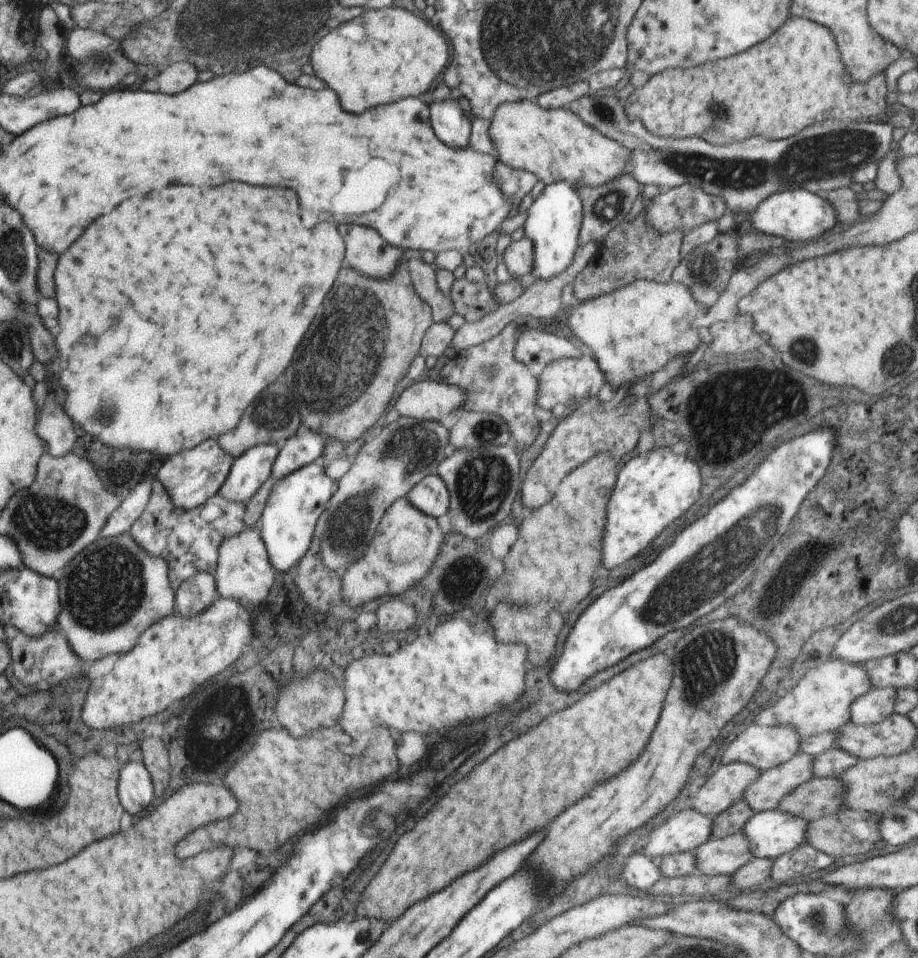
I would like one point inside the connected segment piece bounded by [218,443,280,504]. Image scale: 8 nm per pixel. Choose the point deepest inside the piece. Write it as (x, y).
(253, 468)

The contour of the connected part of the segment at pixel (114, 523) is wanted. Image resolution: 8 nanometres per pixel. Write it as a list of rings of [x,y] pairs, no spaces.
[[[148,476],[132,490],[129,496],[120,503],[118,509],[111,514],[108,521],[103,526],[100,538],[115,537],[129,532],[130,527],[147,505],[149,494],[151,493],[151,482],[156,479],[154,476]]]

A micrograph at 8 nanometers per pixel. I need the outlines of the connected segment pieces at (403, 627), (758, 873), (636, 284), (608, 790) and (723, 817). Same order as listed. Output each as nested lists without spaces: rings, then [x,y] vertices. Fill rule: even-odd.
[[[403,597],[391,598],[382,604],[377,611],[376,630],[382,633],[406,632],[408,629],[416,627],[414,624],[417,618],[416,609]]]
[[[754,858],[748,864],[740,867],[734,874],[732,889],[742,892],[763,888],[771,884],[771,872],[774,859]]]
[[[646,279],[636,280],[614,292],[597,296],[579,303],[568,313],[569,327],[575,336],[587,345],[586,351],[592,352],[599,369],[605,374],[605,380],[616,391],[626,382],[637,382],[666,366],[675,356],[692,358],[701,344],[701,328],[692,323],[692,319],[705,309],[696,300],[692,289],[682,283],[657,283]]]
[[[728,618],[724,622],[712,622],[704,628],[696,628],[678,640],[674,646],[674,676],[664,699],[664,708],[660,713],[660,720],[656,730],[649,738],[642,754],[620,774],[614,775],[605,783],[596,785],[584,798],[581,798],[572,808],[568,808],[556,822],[550,822],[544,828],[544,838],[538,850],[526,860],[526,866],[540,866],[548,878],[552,878],[552,890],[566,890],[574,878],[581,877],[605,857],[608,857],[627,834],[640,828],[656,814],[674,800],[684,788],[690,777],[690,770],[694,768],[696,758],[700,756],[718,738],[720,730],[746,708],[753,700],[754,693],[761,685],[762,679],[769,671],[772,661],[777,655],[777,646],[767,635],[755,627],[738,624],[736,618]]]
[[[744,800],[735,802],[729,809],[713,817],[712,838],[722,838],[742,832],[744,825],[756,814]]]

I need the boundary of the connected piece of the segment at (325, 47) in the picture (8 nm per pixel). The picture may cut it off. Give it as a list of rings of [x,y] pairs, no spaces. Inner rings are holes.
[[[400,7],[367,9],[346,24],[340,24],[328,36],[323,36],[311,52],[310,62],[316,76],[320,76],[338,96],[346,112],[362,114],[366,108],[392,104],[406,96],[420,96],[432,86],[436,76],[444,70],[451,59],[451,48],[446,36],[434,30],[427,19]]]

